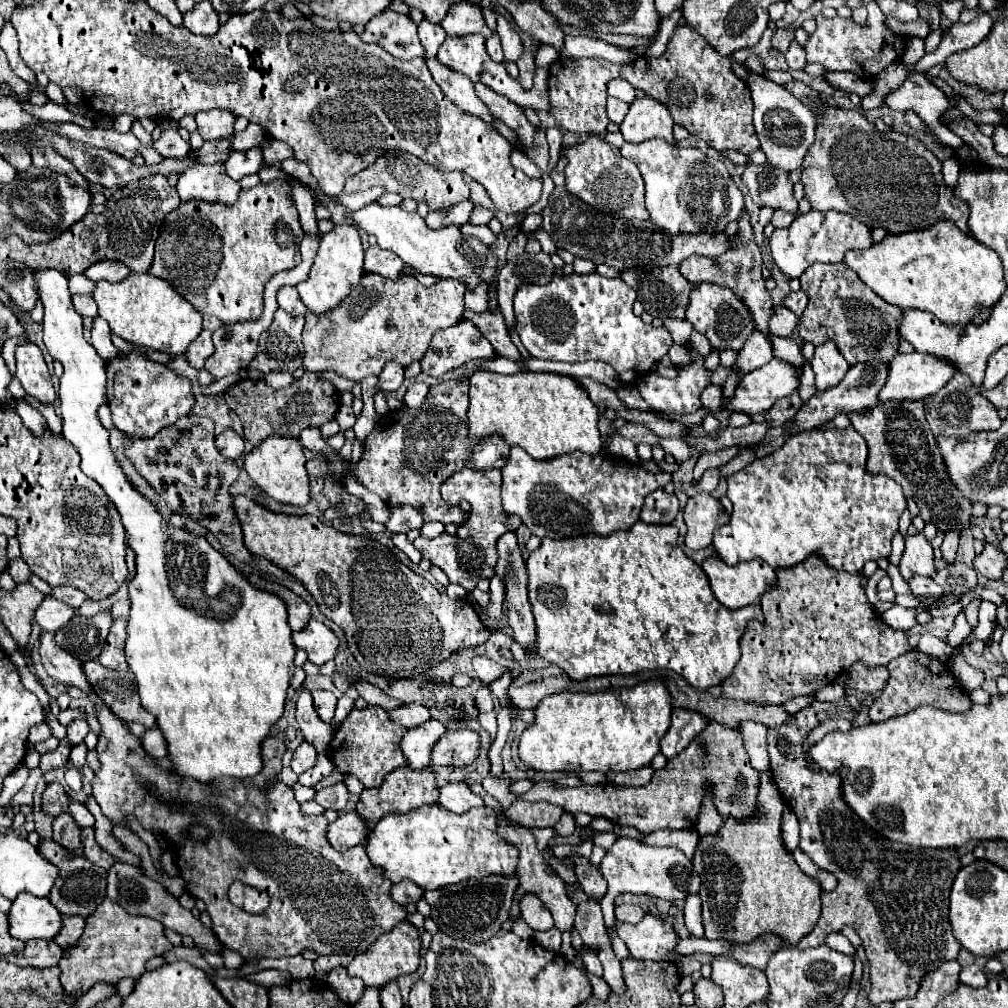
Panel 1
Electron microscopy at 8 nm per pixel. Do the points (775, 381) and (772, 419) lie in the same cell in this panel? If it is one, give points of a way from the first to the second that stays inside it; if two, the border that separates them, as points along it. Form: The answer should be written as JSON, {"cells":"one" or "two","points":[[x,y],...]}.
{"cells":"two","points":[[765,413],[778,400],[797,392]]}

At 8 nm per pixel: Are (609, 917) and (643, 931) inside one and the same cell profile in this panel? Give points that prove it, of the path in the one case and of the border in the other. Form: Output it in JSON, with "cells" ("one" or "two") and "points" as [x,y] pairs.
{"cells":"two","points":[[616,921],[615,931],[617,932],[618,936],[626,943],[626,946],[630,951],[630,955]]}

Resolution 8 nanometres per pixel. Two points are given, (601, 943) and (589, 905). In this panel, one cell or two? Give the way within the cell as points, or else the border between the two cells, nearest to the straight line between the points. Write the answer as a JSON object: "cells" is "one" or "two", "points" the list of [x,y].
{"cells":"one","points":[[595,924]]}

